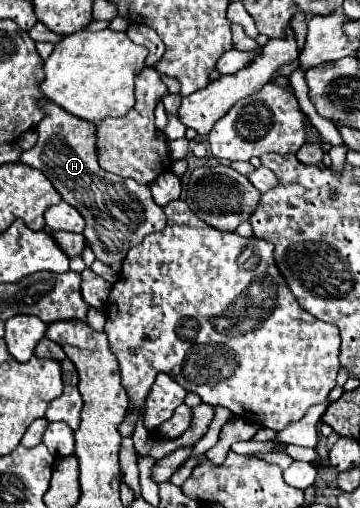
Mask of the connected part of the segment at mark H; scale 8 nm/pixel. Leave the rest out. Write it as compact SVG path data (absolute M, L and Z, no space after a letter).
M45 101L43 109L47 115L37 125L39 141L31 151L23 151L19 161L43 171L53 187L59 191L63 201L73 205L85 217L87 227L83 231L83 237L99 261L103 261L105 265L123 261L127 251L139 245L145 235L151 235L165 227L167 221L163 209L153 203L147 185L139 185L133 179L117 177L99 167L95 123L77 119L55 103Z

